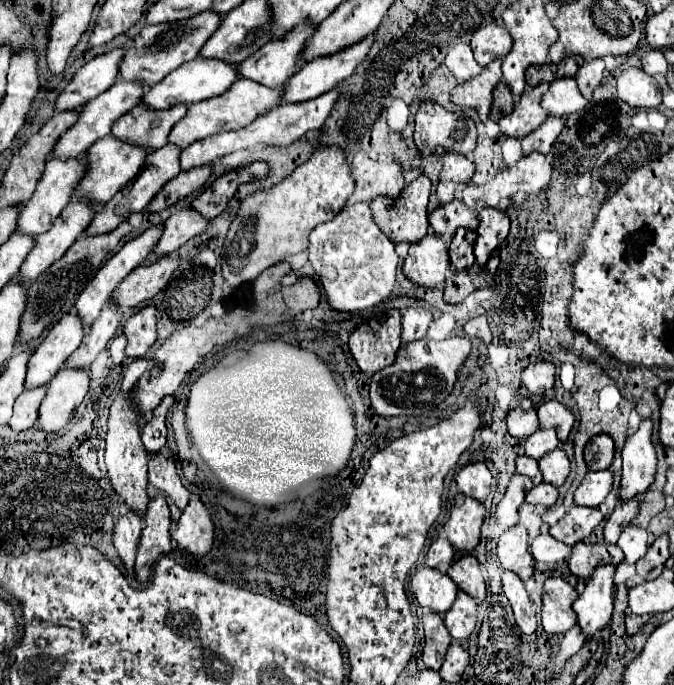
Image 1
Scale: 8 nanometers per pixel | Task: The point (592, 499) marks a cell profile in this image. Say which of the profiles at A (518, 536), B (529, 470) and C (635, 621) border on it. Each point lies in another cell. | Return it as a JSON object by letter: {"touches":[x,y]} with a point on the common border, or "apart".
{"A":"apart","B":"apart","C":"apart"}

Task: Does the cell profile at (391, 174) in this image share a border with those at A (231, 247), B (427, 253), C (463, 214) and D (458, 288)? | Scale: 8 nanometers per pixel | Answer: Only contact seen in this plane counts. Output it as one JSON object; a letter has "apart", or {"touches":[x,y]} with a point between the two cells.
{"A":{"touches":[354,182]},"B":"apart","C":"apart","D":"apart"}

